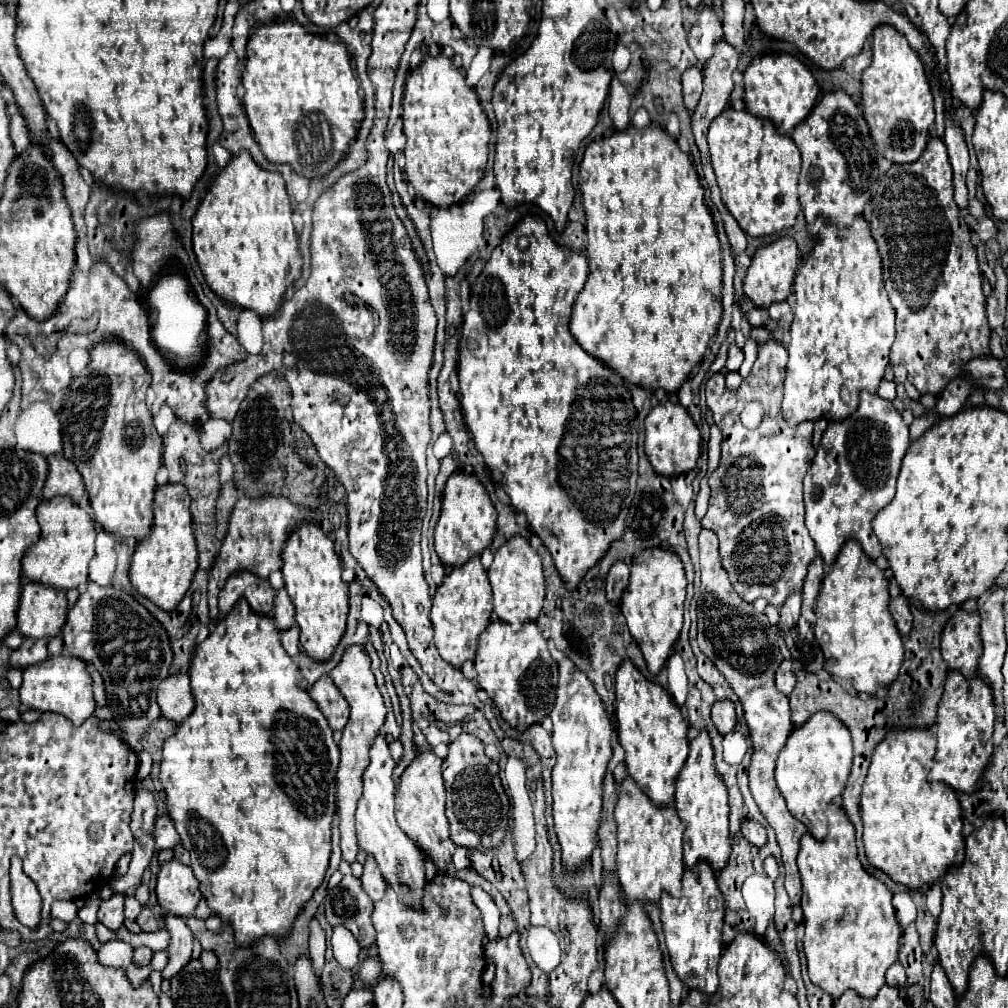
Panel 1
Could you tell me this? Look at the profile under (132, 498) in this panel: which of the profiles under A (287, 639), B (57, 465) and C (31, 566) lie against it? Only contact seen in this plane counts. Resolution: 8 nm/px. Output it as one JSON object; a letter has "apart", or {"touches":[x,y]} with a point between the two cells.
{"A":"apart","B":{"touches":[77,470]},"C":{"touches":[93,518]}}

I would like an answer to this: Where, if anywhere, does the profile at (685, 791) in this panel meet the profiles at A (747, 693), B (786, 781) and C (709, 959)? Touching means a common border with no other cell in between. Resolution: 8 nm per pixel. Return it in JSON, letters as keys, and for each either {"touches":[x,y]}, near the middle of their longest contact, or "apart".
{"A":"apart","B":"apart","C":{"touches":[700,863]}}

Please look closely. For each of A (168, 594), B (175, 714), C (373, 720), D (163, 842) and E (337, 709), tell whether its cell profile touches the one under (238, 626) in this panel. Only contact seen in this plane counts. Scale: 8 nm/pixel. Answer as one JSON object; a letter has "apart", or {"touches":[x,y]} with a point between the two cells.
{"A":"apart","B":{"touches":[193,697]},"C":{"touches":[336,779]},"D":{"touches":[174,824]},"E":{"touches":[320,710]}}

